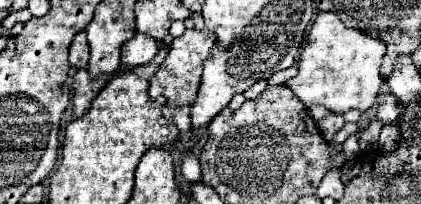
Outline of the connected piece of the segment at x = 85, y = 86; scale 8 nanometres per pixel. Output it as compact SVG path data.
M78 70L74 74L74 118L80 118L90 110L90 102L96 98L96 94L104 88L108 82L108 76L102 76L98 80L92 80L88 70Z

